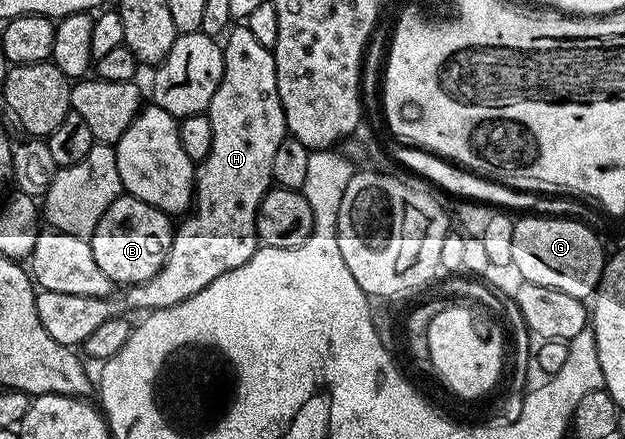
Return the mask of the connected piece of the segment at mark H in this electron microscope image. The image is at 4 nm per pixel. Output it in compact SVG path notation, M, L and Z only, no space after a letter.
M244 23L229 28L223 38L222 48L224 51L222 83L218 83L218 91L214 91L214 99L210 99L206 110L206 115L210 119L210 131L214 131L214 139L210 143L210 155L206 155L206 159L195 166L194 200L190 212L181 220L185 221L175 226L170 251L162 267L148 281L144 281L141 285L127 286L123 291L113 292L111 297L66 295L62 291L40 289L36 294L38 319L42 319L42 327L50 331L50 339L54 339L60 345L83 346L86 335L91 335L101 323L106 323L106 319L123 317L125 314L132 315L135 309L151 311L174 307L198 295L198 291L210 287L210 283L214 283L218 275L226 275L226 271L242 267L256 254L258 248L256 212L261 199L268 194L273 184L274 151L278 151L278 143L282 143L286 136L282 99L278 95L276 82L276 59L273 50L262 47L262 43L258 43L258 39L250 35L248 26Z

